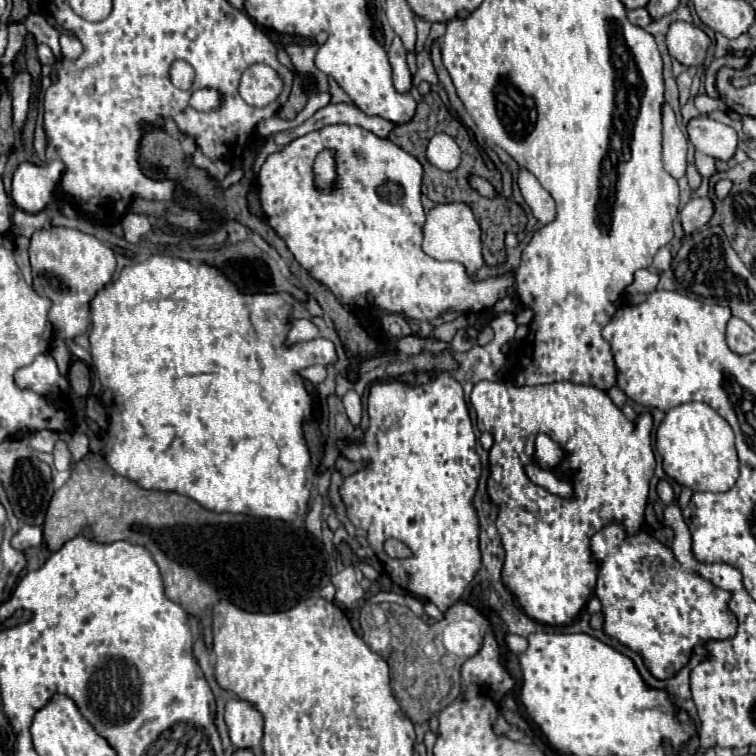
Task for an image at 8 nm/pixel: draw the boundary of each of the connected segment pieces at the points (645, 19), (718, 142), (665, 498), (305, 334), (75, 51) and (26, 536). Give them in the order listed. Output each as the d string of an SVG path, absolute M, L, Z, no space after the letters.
M633 9L633 11L629 11L629 17L631 17L631 23L635 23L639 27L647 27L649 23L653 23L653 17L649 15L647 9Z
M707 115L693 117L687 123L687 133L695 149L701 151L703 155L729 161L735 153L735 147L737 147L735 129L715 119L709 119Z
M666 479L661 480L657 485L657 493L660 500L665 504L676 504L677 500L674 498L674 491L670 482Z
M299 319L299 321L293 321L287 343L293 345L297 341L309 341L309 339L315 339L315 337L319 337L319 327L311 319Z
M63 33L59 41L61 41L61 53L63 53L63 57L75 59L75 57L79 57L79 53L83 53L83 45L81 45L81 41L77 37Z
M23 525L11 539L11 545L19 551L41 545L41 543L43 543L43 531L41 527L35 527L35 525Z

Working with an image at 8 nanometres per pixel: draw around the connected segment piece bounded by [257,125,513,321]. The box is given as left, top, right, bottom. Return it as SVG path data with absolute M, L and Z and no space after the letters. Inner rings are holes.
M327 125L319 131L311 131L303 137L297 137L293 139L289 145L285 145L281 151L275 151L271 153L265 163L261 165L259 169L259 175L257 175L257 181L259 181L259 199L261 199L261 207L263 207L263 214L267 215L267 221L269 225L277 231L277 235L287 243L289 251L295 255L295 259L299 261L299 265L303 269L307 269L319 283L327 285L333 295L337 297L353 297L355 291L365 291L365 293L371 293L375 297L375 303L385 309L385 311L391 311L391 313L405 313L407 317L411 319L417 319L417 321L433 321L435 317L439 317L441 313L445 313L447 309L455 309L455 311L483 311L487 307L491 307L497 299L505 297L509 293L509 287L513 285L513 275L503 275L503 277L497 277L497 279L487 279L487 281L473 281L467 273L465 273L465 267L457 261L437 261L429 255L423 253L421 249L421 227L423 227L423 221L425 221L425 211L423 211L423 205L421 205L421 163L409 155L407 151L403 151L399 145L391 143L389 139L381 139L377 137L375 133L371 131L365 131L357 125ZM325 149L331 149L335 153L335 181L333 181L333 187L331 189L321 189L315 185L315 171L313 171L313 163L315 163L315 157L325 151Z

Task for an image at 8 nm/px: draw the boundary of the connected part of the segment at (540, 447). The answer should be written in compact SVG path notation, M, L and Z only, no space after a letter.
M539 435L535 441L535 457L541 469L551 471L563 459L563 449L559 449L559 445L553 445L553 441L547 435Z

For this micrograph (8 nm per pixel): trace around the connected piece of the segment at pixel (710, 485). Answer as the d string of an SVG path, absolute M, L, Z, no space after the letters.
M683 403L667 411L657 429L655 445L663 457L663 471L693 491L727 491L739 477L733 429L707 403Z

